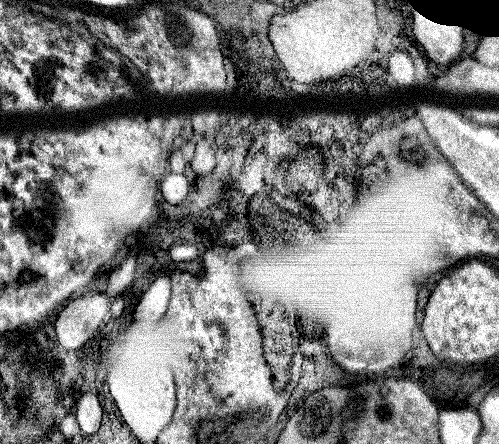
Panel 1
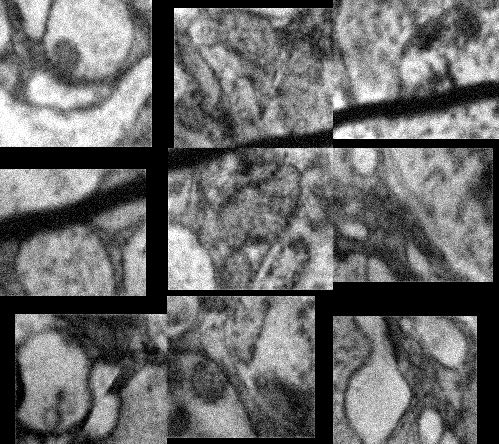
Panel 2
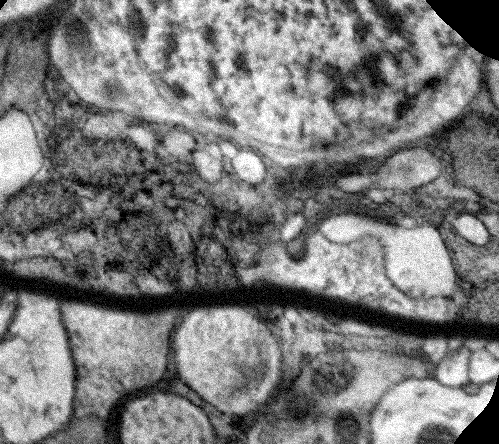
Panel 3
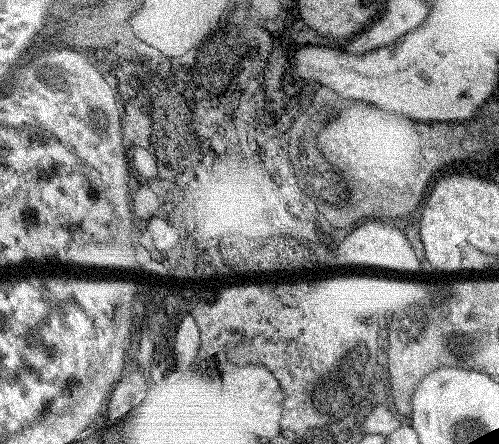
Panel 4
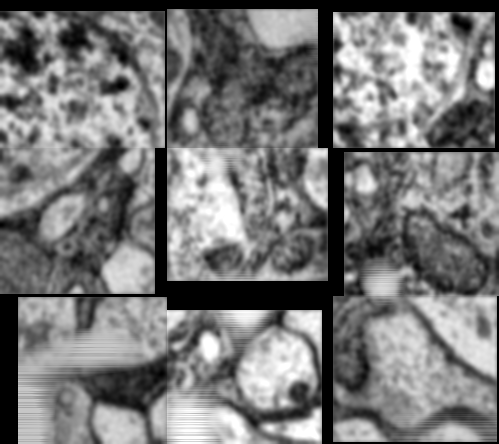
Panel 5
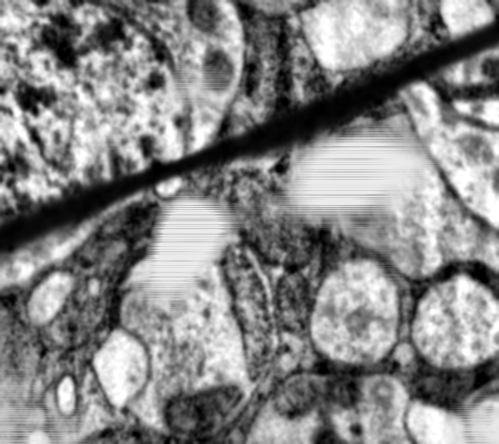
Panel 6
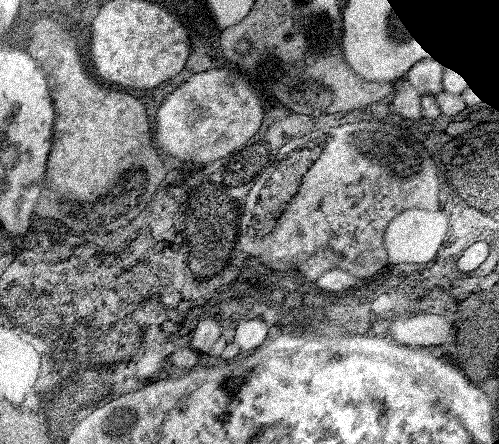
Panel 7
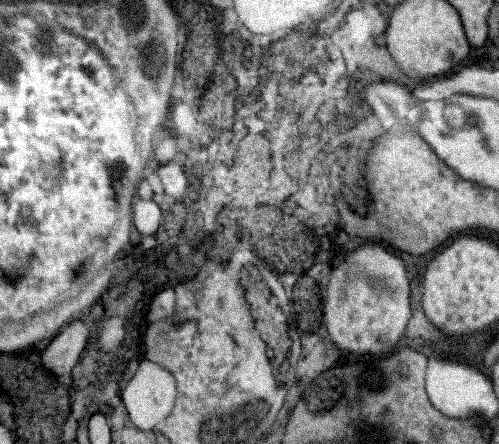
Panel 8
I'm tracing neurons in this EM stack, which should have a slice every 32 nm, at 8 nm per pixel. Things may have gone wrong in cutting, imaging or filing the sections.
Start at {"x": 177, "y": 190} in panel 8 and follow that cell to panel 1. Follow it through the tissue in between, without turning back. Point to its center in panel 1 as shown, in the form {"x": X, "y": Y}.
{"x": 203, "y": 162}

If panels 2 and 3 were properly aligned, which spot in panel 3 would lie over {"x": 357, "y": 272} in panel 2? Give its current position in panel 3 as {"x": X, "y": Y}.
{"x": 323, "y": 248}

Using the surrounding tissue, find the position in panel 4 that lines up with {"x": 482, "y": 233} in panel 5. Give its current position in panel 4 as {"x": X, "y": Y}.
{"x": 291, "y": 221}

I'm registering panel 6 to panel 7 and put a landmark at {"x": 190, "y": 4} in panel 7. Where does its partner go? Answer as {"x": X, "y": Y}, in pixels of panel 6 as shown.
{"x": 451, "y": 391}

